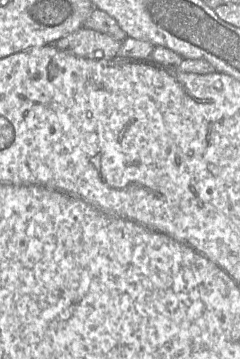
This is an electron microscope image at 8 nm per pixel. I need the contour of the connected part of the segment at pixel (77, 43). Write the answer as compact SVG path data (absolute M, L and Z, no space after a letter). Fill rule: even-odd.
M82 27L54 43L59 50L89 59L113 59L122 41L96 30Z

